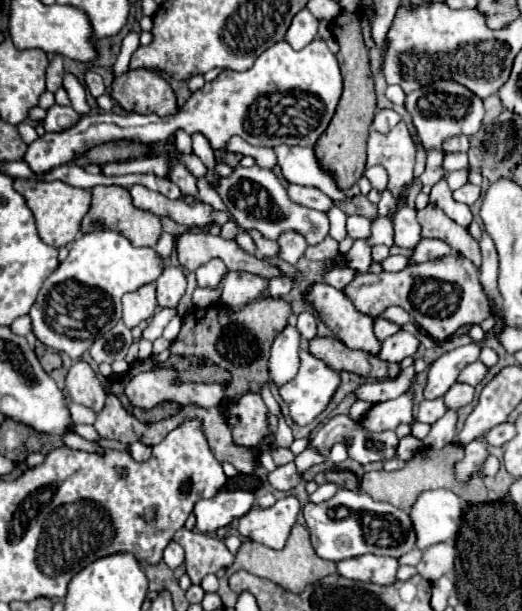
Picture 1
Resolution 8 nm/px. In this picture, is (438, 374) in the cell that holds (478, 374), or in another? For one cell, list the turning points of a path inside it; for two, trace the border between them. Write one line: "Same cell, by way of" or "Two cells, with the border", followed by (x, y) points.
Two cells, with the border (457, 380), (460, 371), (463, 371), (464, 367), (467, 367), (470, 363), (479, 360)

